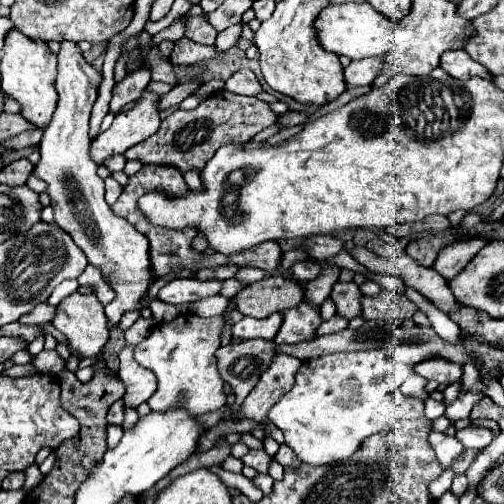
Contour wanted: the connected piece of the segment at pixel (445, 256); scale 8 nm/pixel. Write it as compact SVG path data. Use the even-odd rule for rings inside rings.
M474 238L460 241L460 243L452 243L440 251L440 255L434 261L434 269L440 271L440 275L444 279L452 279L476 255L476 251L480 251L490 241L491 238Z

